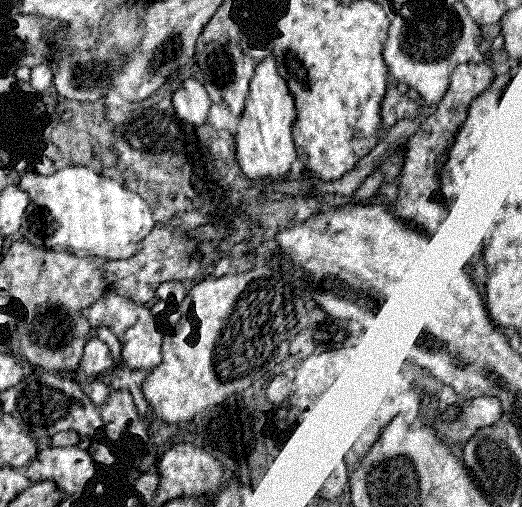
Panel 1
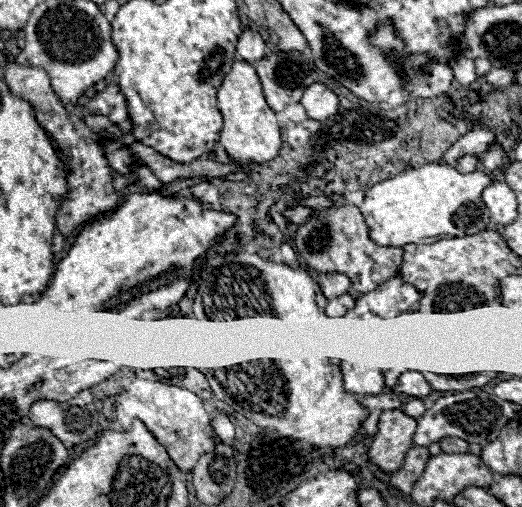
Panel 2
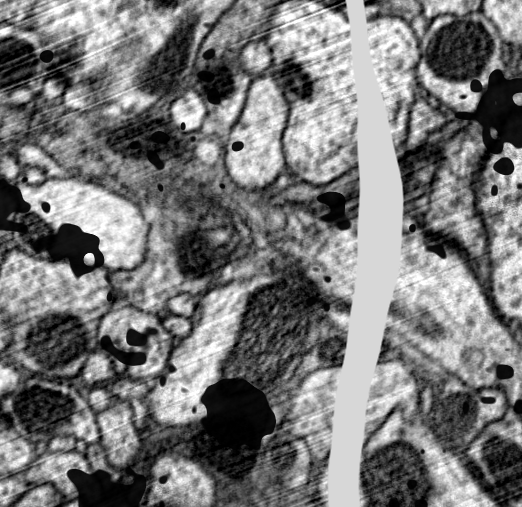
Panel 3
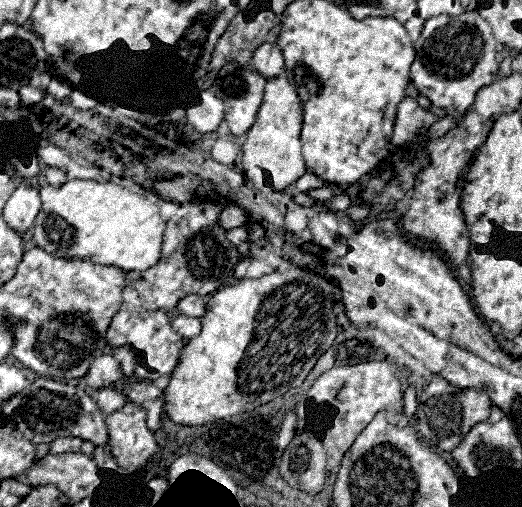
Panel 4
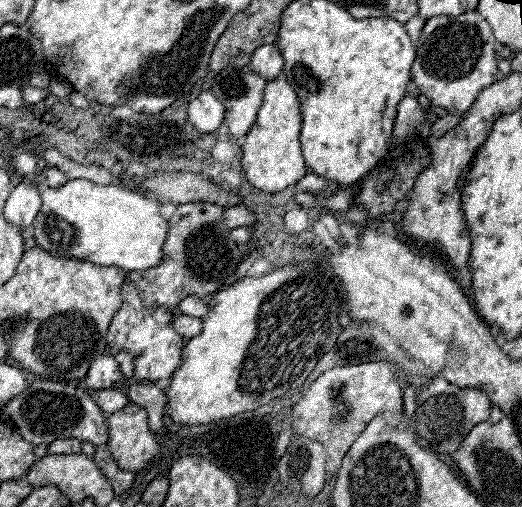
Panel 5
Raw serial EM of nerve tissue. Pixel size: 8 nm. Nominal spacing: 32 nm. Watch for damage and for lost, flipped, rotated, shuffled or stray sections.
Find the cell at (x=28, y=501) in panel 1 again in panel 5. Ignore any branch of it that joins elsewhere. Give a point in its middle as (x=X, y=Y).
(x=46, y=502)

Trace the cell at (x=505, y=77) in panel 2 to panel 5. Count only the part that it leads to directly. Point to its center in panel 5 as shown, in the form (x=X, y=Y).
(x=35, y=96)

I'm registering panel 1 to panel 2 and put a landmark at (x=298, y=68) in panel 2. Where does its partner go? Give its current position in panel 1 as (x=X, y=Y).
(x=209, y=63)

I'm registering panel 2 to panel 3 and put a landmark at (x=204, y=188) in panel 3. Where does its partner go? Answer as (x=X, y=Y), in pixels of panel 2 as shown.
(x=302, y=168)

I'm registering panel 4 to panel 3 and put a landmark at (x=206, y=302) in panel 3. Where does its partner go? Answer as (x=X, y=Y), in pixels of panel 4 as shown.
(x=214, y=302)

